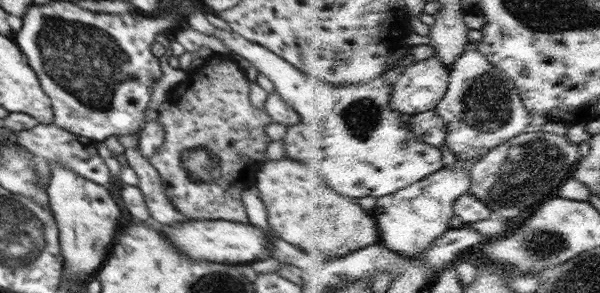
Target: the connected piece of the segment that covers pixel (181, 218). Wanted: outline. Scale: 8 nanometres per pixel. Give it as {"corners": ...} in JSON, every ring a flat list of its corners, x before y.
{"corners":[[136,147,125,148,124,152,126,161,138,175,138,187,141,189,147,211,150,212,151,221,156,223,164,223,164,225,178,225,189,219,178,211,172,204,172,200,164,194,160,174,156,168,146,159,142,157,142,153]]}

